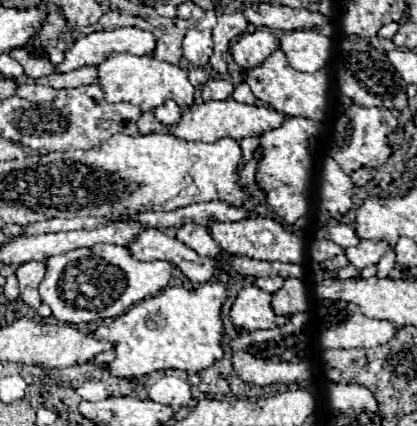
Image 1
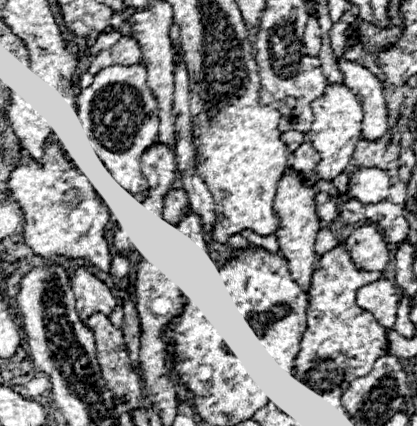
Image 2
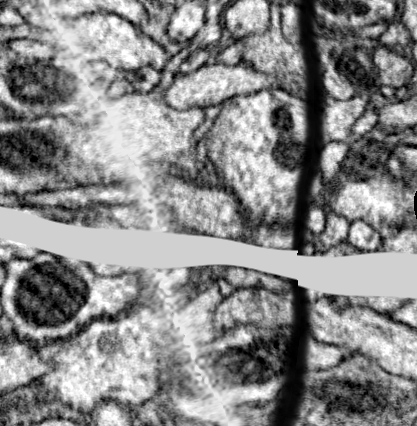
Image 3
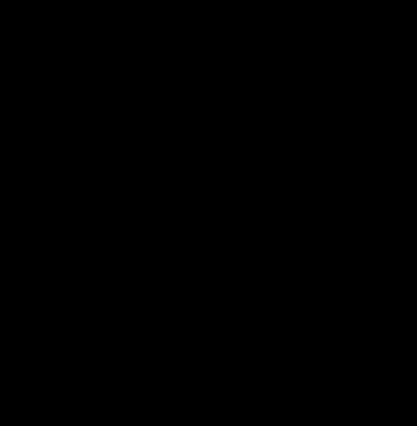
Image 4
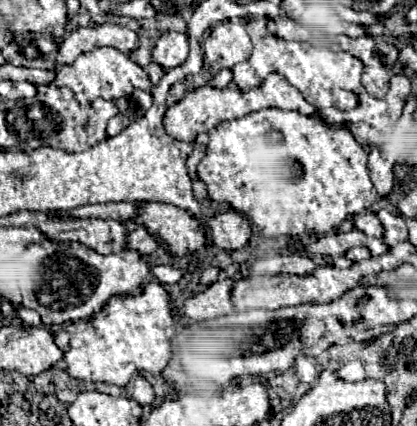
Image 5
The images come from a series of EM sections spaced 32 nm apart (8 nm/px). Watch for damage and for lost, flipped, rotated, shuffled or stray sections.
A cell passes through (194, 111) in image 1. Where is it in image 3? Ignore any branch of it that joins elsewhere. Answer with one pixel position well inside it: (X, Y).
(209, 85)

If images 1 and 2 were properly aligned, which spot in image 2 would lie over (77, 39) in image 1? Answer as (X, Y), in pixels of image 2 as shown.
(370, 68)

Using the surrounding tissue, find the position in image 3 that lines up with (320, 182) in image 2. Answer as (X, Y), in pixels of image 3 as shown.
(170, 67)

